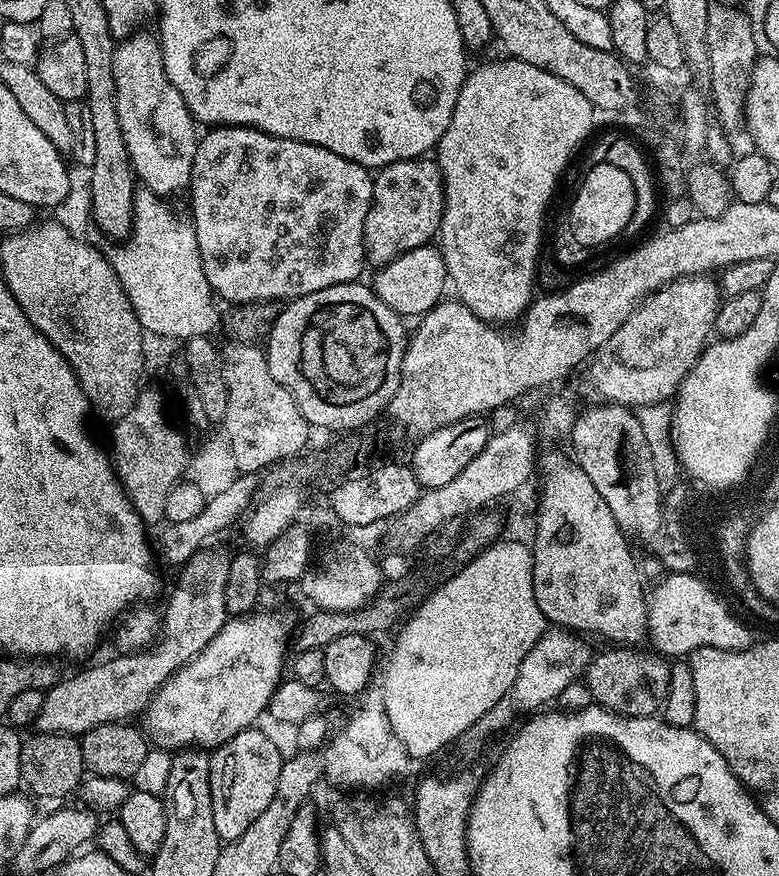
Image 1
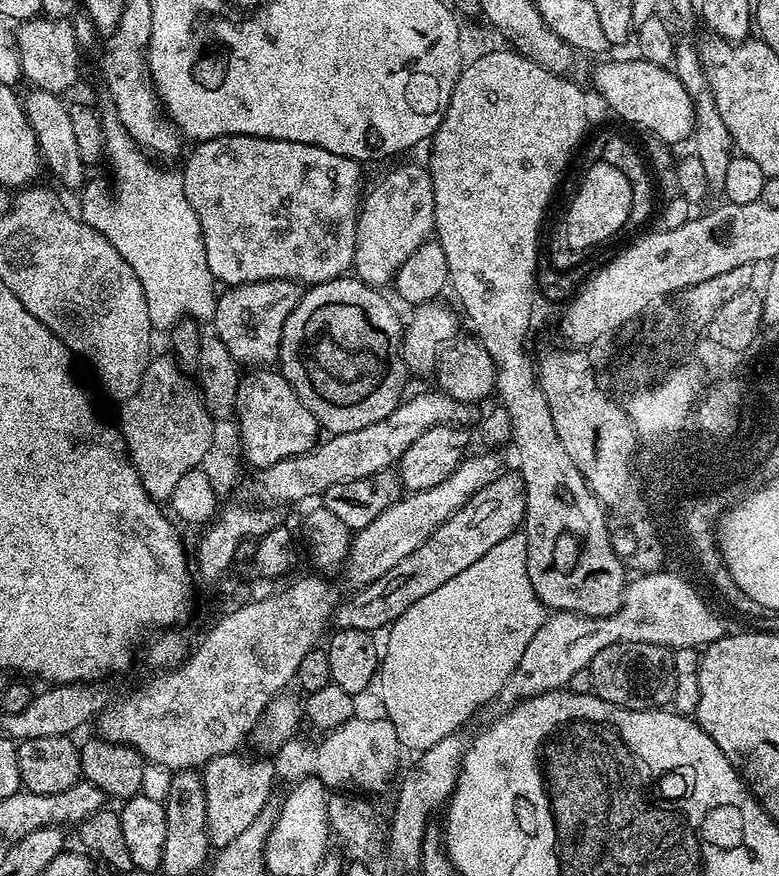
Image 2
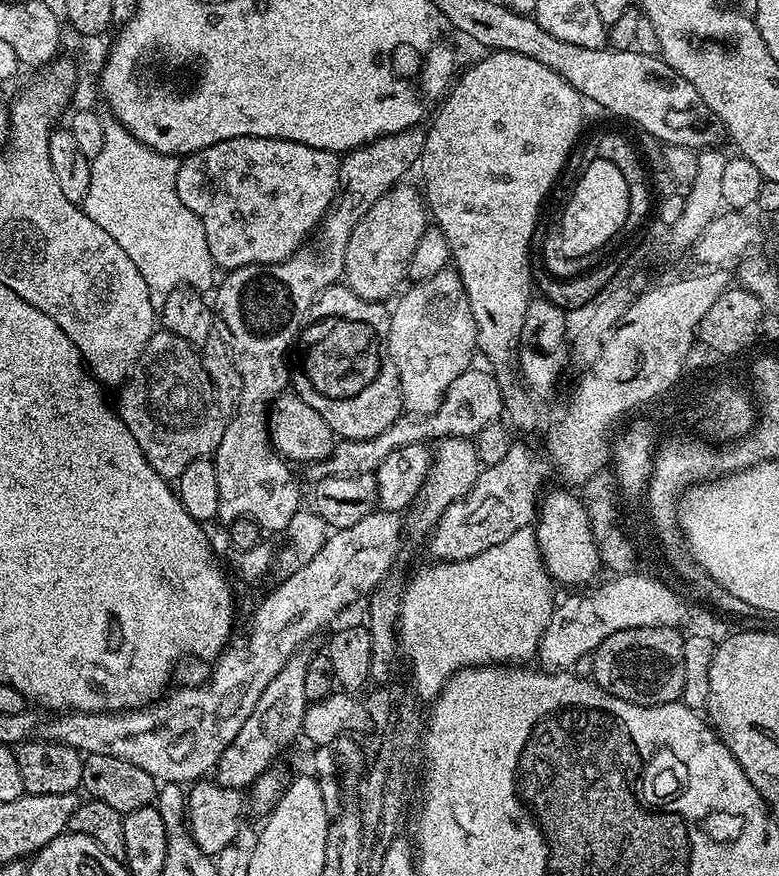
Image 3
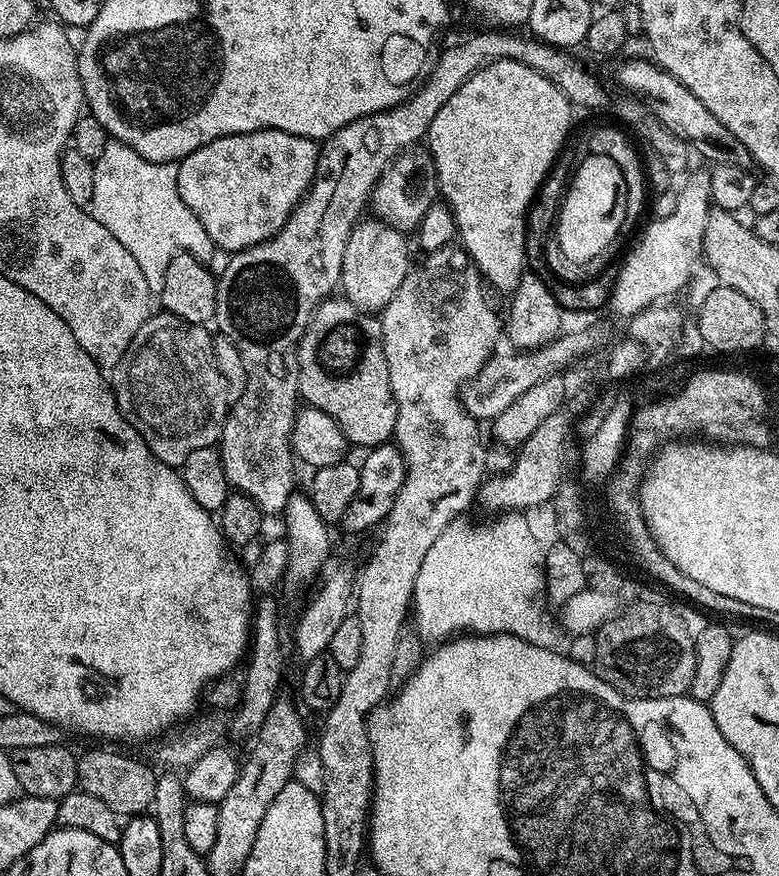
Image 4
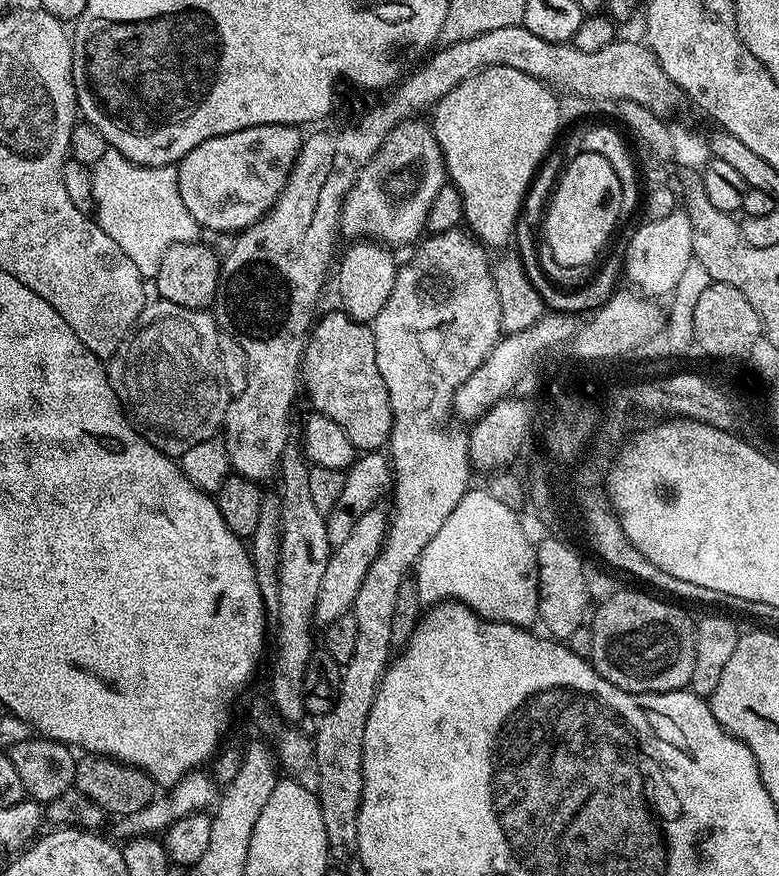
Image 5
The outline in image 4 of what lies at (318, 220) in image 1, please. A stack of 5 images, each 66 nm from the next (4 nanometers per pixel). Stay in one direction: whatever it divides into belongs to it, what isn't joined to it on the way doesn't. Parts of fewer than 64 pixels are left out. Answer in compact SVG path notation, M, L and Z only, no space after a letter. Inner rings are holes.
M263 128L257 132L247 132L237 136L218 138L214 142L210 142L206 146L202 146L188 156L185 156L183 160L179 161L178 165L177 186L178 194L181 195L182 201L197 215L198 221L205 227L206 233L209 234L209 238L212 239L215 247L220 252L224 251L228 252L227 254L235 254L244 248L261 244L264 240L271 240L279 232L281 226L290 218L290 214L296 211L301 201L307 197L308 189L311 188L313 180L318 175L318 144L317 141L305 136L290 134L282 130L274 130L273 128Z

